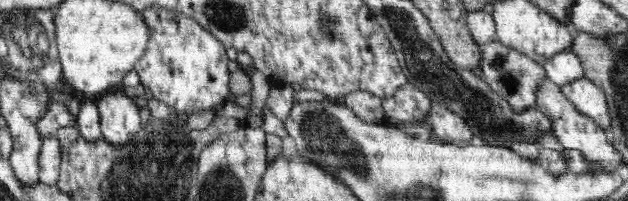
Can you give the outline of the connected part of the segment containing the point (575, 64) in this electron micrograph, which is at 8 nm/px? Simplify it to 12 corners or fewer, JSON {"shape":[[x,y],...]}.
{"shape":[[573,51],[555,54],[543,65],[560,86],[584,76]]}

